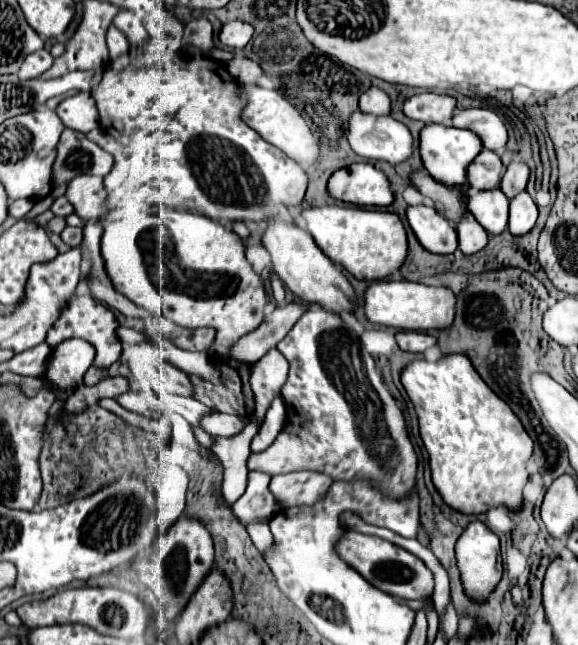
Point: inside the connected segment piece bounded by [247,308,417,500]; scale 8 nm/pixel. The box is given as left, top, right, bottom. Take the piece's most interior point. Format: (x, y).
(341, 420)

